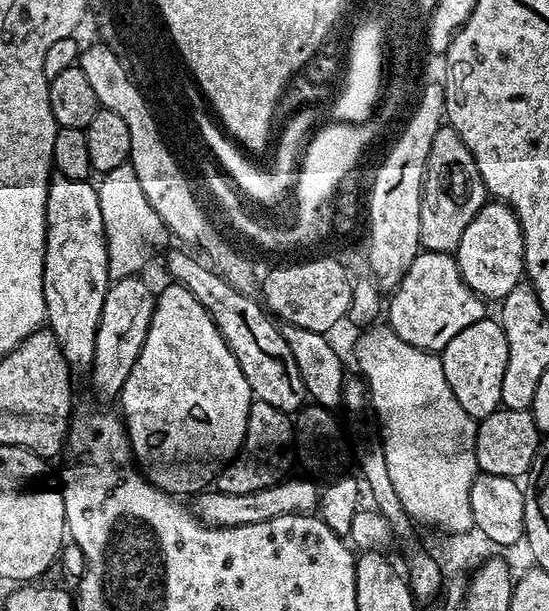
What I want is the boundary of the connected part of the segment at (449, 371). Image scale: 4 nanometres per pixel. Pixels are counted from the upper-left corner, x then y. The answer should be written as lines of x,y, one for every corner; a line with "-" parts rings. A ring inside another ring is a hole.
482,319
466,326
462,334
454,334
454,338
450,338
444,347
440,361
454,398
458,398
462,410
466,410
466,414
470,414
473,420
484,420
501,407
502,374
506,374
508,347
499,319

